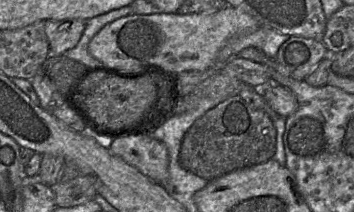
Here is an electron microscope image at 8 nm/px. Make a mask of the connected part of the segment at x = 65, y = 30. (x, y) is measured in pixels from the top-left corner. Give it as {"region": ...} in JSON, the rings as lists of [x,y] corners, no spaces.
{"region":[[[46,20],[45,33],[49,42],[50,56],[60,57],[74,48],[86,26],[84,20]]]}

